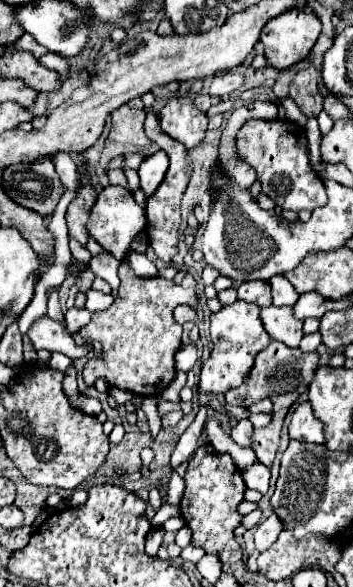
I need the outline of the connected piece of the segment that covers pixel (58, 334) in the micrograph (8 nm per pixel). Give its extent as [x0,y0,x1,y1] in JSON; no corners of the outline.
[27,317,91,359]

